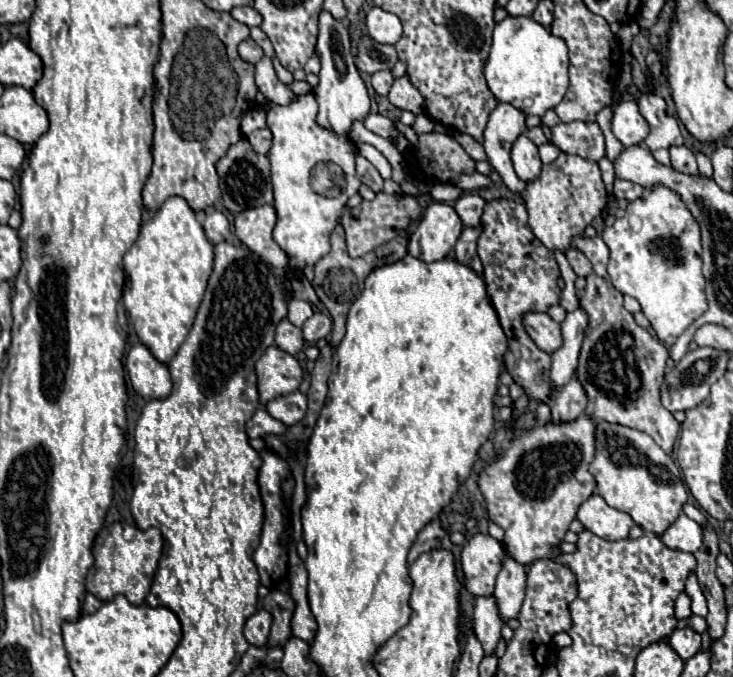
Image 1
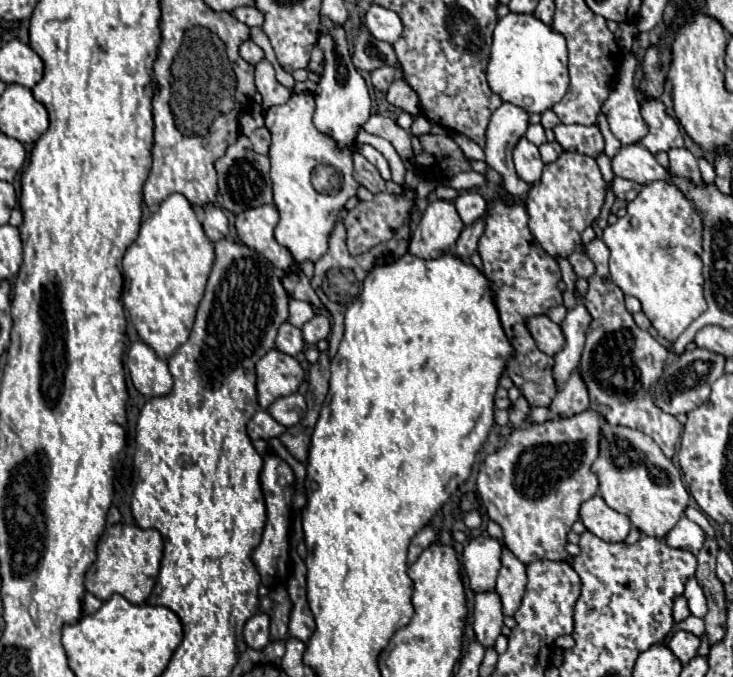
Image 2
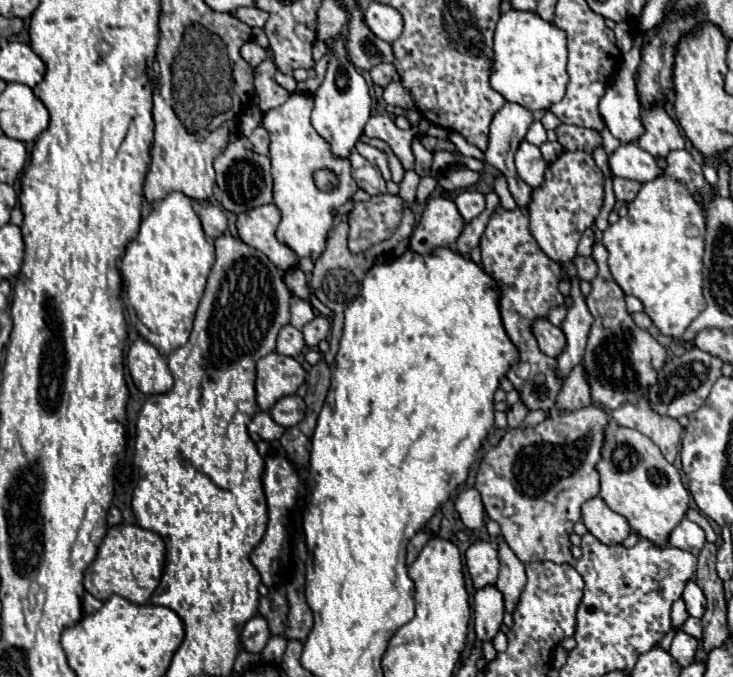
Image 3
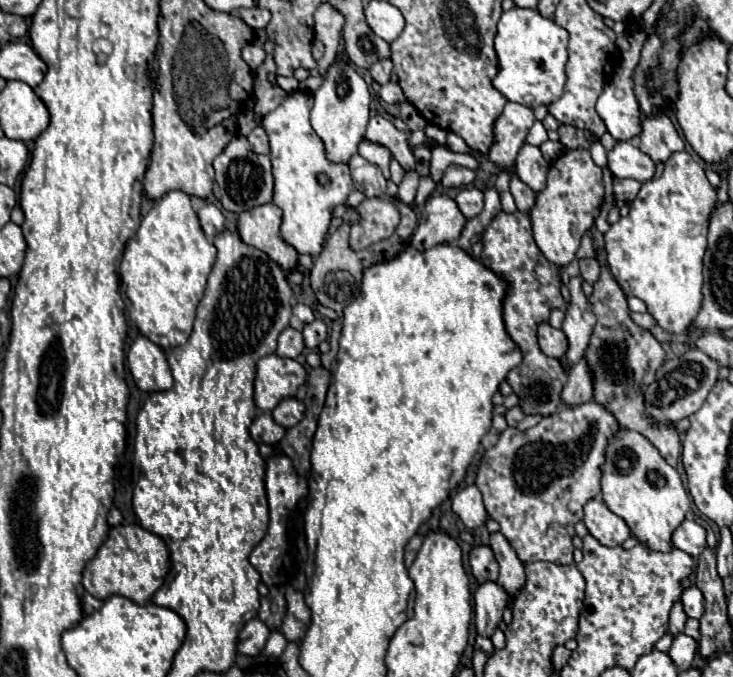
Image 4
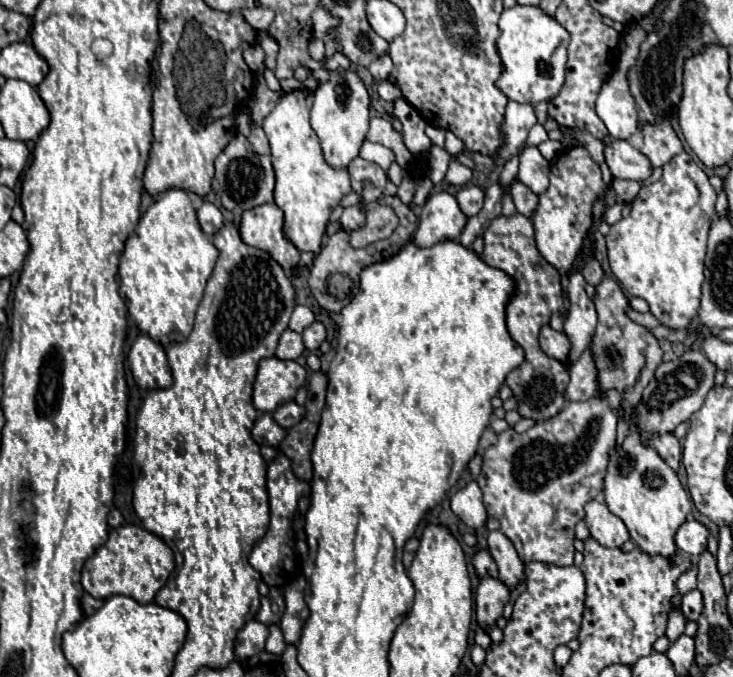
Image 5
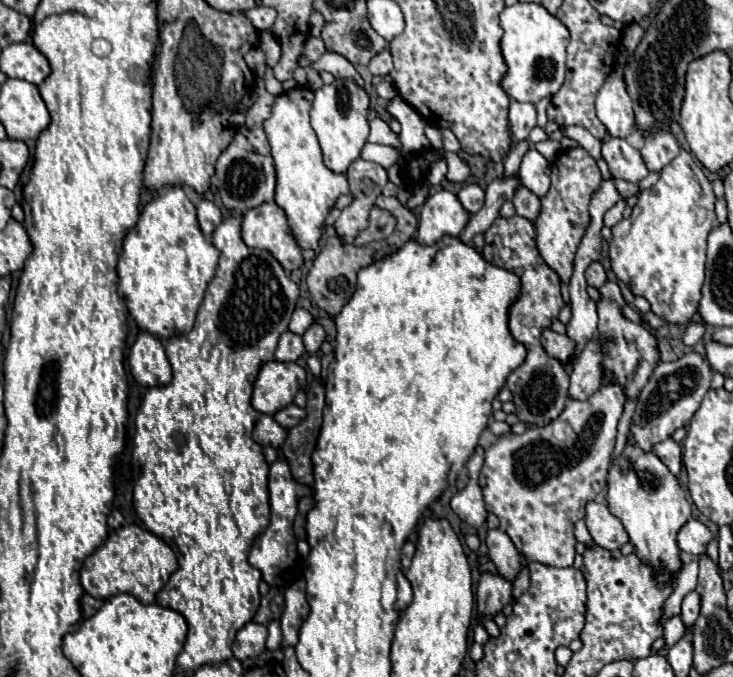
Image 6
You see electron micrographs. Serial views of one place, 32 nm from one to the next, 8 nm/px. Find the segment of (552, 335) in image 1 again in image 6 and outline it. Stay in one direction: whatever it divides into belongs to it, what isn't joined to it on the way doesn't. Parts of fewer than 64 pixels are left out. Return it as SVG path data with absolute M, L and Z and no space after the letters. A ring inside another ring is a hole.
M546 328L542 332L542 348L546 350L548 356L560 360L562 364L564 362L570 362L572 354L574 354L574 342L566 336L566 334L556 334L554 330Z

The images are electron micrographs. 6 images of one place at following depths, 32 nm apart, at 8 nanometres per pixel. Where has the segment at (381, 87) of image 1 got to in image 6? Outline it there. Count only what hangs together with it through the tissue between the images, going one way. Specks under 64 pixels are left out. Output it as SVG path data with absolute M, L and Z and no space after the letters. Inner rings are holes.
M382 50L378 56L374 56L368 64L372 76L386 76L392 70L392 56L388 50Z

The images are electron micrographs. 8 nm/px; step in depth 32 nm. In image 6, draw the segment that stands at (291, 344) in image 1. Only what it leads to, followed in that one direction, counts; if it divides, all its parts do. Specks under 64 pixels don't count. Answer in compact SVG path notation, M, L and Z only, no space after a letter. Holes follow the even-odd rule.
M284 332L280 336L278 348L276 348L276 360L278 362L296 362L304 354L302 336L296 336L294 332Z

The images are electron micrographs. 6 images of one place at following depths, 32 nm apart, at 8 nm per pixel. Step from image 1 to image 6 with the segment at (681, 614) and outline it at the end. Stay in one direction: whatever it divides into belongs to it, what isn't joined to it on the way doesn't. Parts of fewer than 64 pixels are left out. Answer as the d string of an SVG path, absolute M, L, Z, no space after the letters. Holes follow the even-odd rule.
M680 614L668 618L668 622L666 622L666 626L664 626L666 648L664 648L664 650L658 650L658 654L664 654L664 656L666 656L666 650L668 650L670 646L674 646L674 644L684 636L684 630L686 630L686 628L684 628L684 622L680 620Z

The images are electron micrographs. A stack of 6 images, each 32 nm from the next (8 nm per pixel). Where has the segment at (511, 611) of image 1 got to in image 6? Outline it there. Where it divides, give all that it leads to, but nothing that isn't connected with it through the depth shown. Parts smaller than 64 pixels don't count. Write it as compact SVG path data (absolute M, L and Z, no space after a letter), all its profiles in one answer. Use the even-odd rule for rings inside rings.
M488 530L488 554L502 578L514 582L520 572L520 554L512 540L502 530Z

